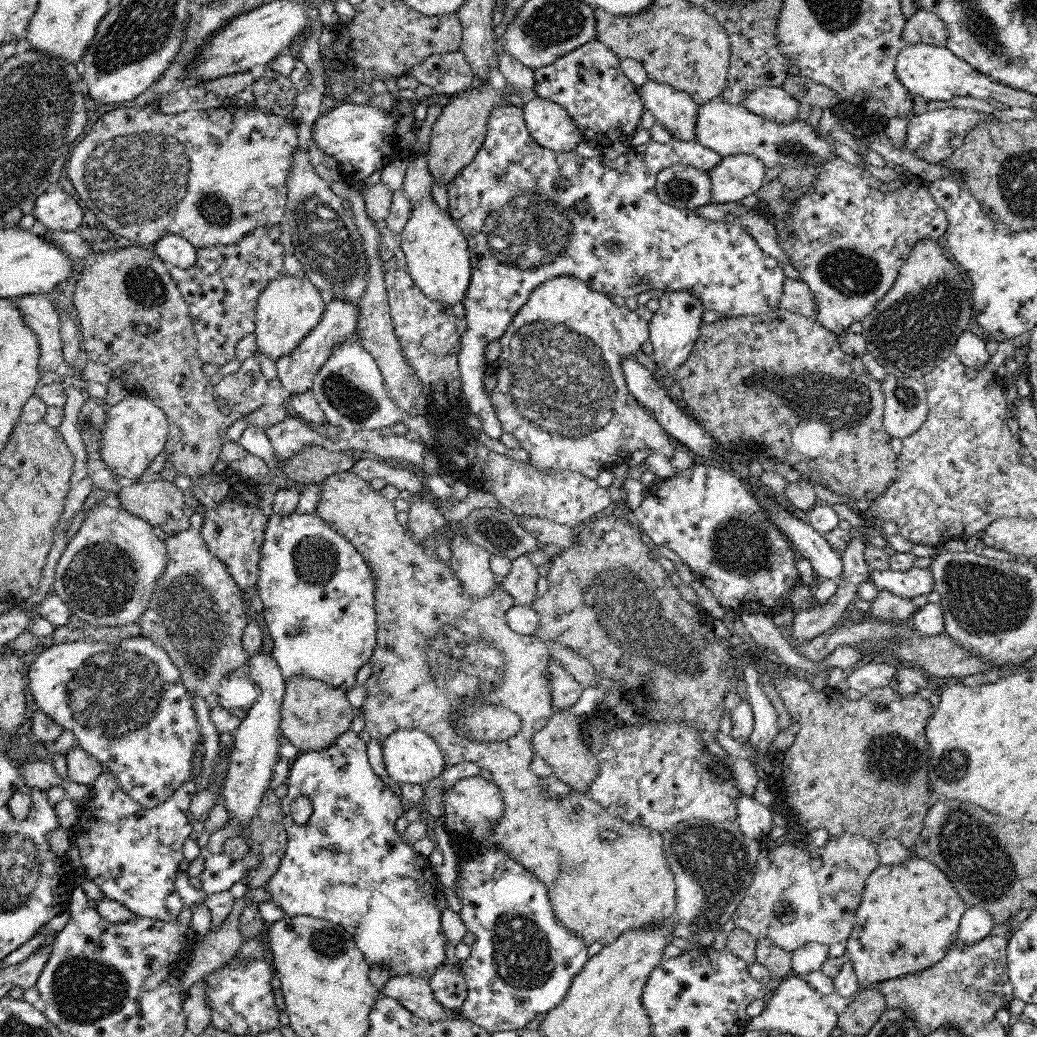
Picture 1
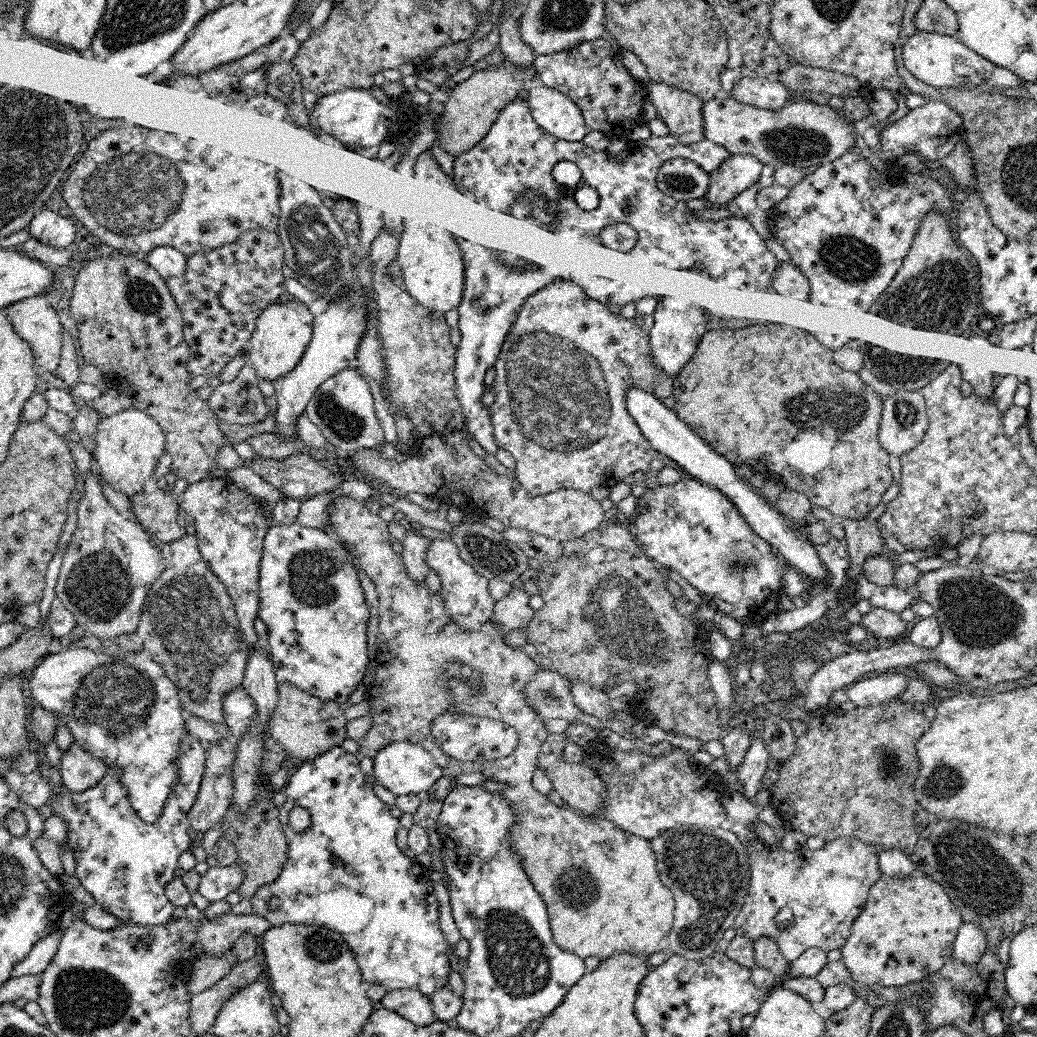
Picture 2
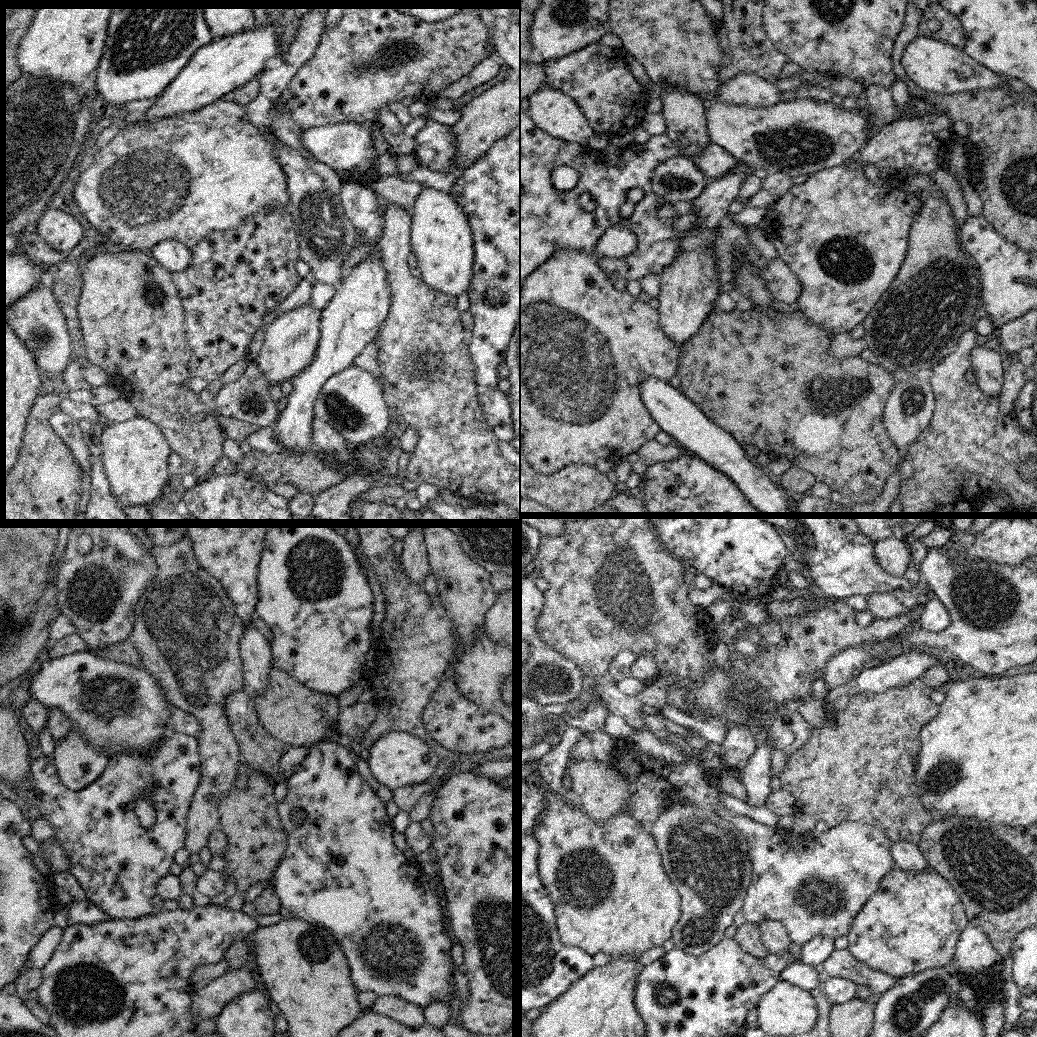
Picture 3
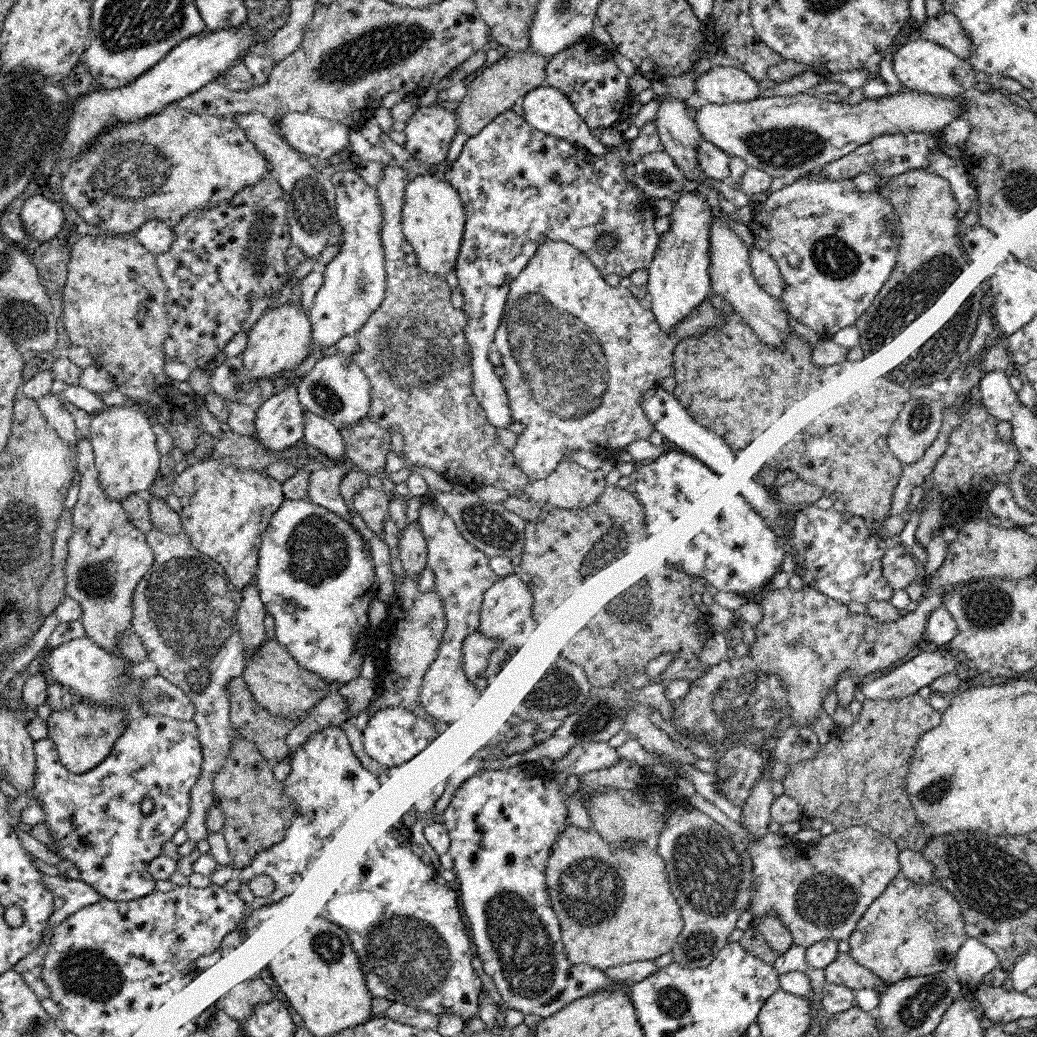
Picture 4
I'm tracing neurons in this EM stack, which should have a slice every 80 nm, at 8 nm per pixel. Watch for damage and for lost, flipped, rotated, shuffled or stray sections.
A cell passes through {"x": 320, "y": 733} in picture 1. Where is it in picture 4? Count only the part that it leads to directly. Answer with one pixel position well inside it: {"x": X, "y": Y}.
{"x": 280, "y": 684}

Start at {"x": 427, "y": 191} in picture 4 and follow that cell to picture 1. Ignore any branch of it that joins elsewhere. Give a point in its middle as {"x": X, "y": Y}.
{"x": 437, "y": 252}

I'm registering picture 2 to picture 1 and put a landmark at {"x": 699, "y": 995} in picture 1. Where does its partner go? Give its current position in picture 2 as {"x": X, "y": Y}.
{"x": 696, "y": 1004}

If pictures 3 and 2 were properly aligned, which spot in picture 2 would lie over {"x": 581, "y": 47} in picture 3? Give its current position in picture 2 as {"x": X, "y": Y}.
{"x": 581, "y": 46}

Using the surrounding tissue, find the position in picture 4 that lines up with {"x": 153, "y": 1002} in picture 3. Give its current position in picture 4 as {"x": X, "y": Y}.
{"x": 152, "y": 984}

